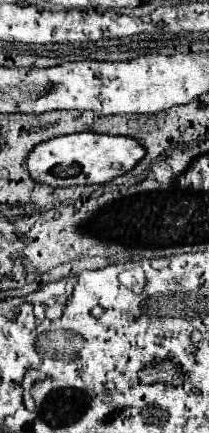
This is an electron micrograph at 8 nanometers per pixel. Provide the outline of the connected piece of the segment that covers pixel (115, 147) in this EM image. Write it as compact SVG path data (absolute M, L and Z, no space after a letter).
M80 132L56 136L46 142L40 142L26 156L26 168L34 182L48 186L84 186L84 184L102 184L124 172L128 172L140 158L144 148L134 138L126 136L106 136L96 132Z

